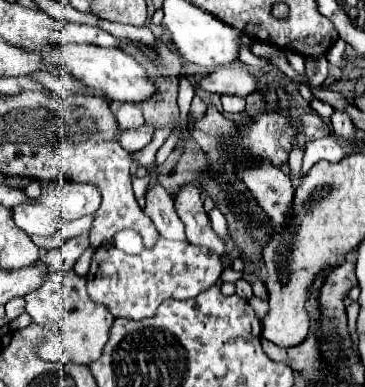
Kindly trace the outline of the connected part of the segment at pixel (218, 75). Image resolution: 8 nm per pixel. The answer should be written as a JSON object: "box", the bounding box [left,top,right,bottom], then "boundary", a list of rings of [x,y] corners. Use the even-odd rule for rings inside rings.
{"box":[196,65,256,95],"boundary":[[[248,65],[238,67],[218,67],[210,75],[202,77],[196,83],[200,89],[208,93],[232,93],[232,95],[250,95],[256,91],[256,79],[250,73]]]}

